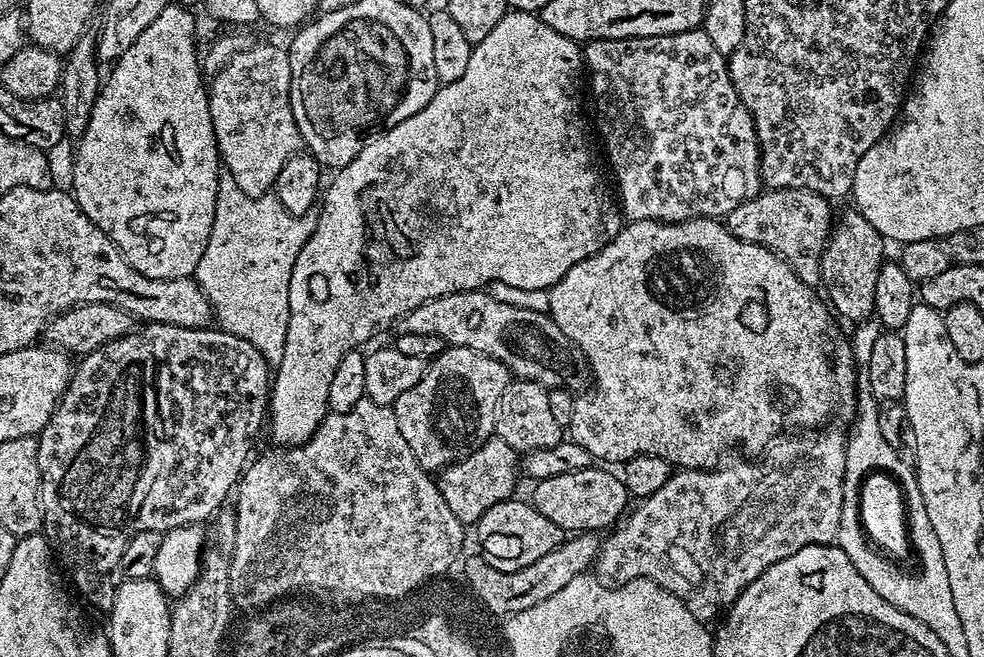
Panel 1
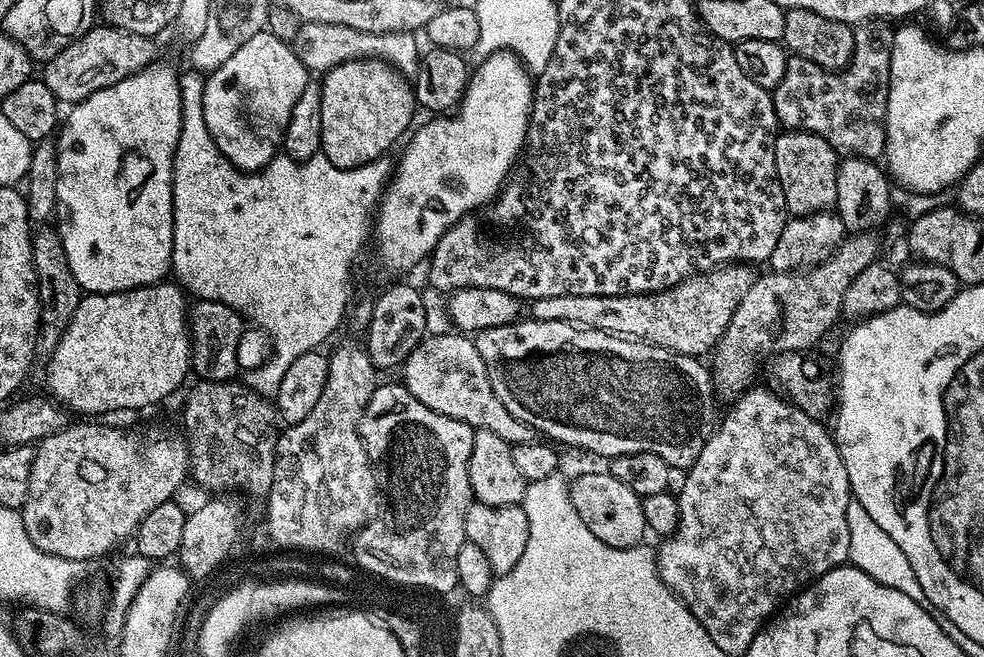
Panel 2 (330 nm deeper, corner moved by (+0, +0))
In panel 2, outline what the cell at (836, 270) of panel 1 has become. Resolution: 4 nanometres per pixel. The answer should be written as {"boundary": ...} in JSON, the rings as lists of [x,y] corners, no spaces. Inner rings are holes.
{"boundary":[[[784,130],[777,135],[774,146],[776,180],[782,186],[789,217],[826,212],[835,205],[838,194],[837,163],[838,153],[832,149],[830,142],[826,142],[826,138],[818,134]]]}

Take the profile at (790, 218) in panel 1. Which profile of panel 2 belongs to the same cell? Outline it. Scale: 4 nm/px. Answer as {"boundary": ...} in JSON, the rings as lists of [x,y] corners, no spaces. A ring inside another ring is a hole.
{"boundary":[[[739,262],[713,268],[695,276],[686,276],[682,282],[661,292],[637,296],[591,296],[590,294],[562,294],[554,298],[531,301],[533,320],[564,320],[585,328],[599,328],[614,336],[643,340],[684,356],[703,357],[715,349],[722,338],[724,327],[734,318],[738,302],[750,290],[754,272],[749,265]]]}

